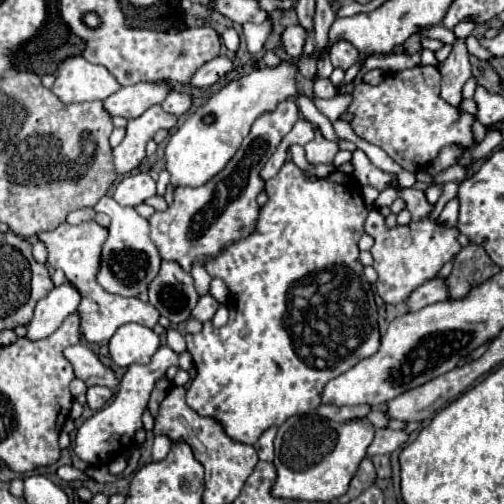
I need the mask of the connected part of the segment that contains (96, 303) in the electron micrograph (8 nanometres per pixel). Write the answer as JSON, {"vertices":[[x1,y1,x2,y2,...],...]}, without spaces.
{"vertices":[[93,220,83,222,79,226,71,226,65,222,51,232,41,232,39,240,47,246,49,266,61,268,65,272,67,282,71,282,71,286,75,286,77,292,81,294,81,304,77,312,81,318,81,334,87,338,87,342,107,342,115,334,115,330,127,322,135,322,147,328,153,328,157,324,159,320,157,308,149,306,147,302,141,302,139,298,109,294,99,286,95,276,99,274,101,248,103,248,103,242,107,240,107,228,99,226]]}

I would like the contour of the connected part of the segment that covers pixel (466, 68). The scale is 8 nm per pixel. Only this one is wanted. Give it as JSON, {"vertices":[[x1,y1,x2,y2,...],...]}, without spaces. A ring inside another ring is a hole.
{"vertices":[[465,18,463,22,459,22,453,28,453,34,455,34,453,50,451,50,449,58,439,64,441,98,445,98,445,102,449,102,455,108,459,108,463,84,471,78,471,62,469,62,469,52,465,46,465,40,467,40,467,36,471,36,475,26,477,26,477,22,473,18]]}

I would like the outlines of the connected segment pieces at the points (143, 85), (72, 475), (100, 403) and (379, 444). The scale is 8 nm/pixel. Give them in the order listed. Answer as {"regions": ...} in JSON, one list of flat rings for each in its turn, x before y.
{"regions":[[[139,82,133,86,125,86,107,100,103,100,103,108,109,116,123,116,127,120,141,116,147,108,161,104,169,90,165,90,165,82]],[[59,466,57,468,57,476,61,480,87,480,87,476,81,470,73,468,73,466]],[[89,386,87,388,87,406,91,410,101,410,111,398,113,398,113,392,105,386]],[[381,428,375,432,375,438,367,448,367,456,373,458,377,454,391,454,393,450,401,448,405,442,407,442,407,434,403,430]]]}

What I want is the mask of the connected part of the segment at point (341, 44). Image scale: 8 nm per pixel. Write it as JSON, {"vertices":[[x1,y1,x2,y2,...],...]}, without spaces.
{"vertices":[[339,40,339,42,331,44,329,58,331,58,331,64,333,64,335,68,347,70,349,66,353,66,355,62,361,60,361,54,359,54,359,52,355,50,355,46,349,44,347,40]]}

